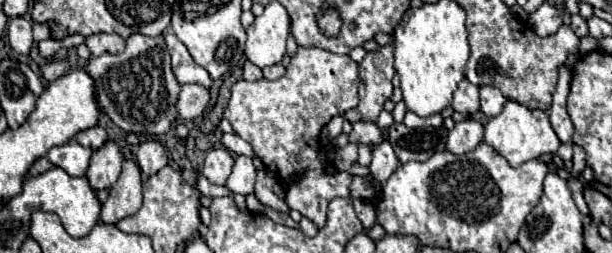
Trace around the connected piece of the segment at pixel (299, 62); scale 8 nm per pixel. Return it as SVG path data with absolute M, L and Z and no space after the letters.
M299 47L297 55L291 59L283 77L275 81L259 79L253 83L239 79L231 89L231 99L223 115L233 125L235 133L255 149L255 155L263 161L263 165L285 183L287 187L285 203L291 209L299 211L303 217L309 217L317 227L323 227L325 223L327 203L333 197L347 197L351 183L351 175L347 175L345 171L337 171L335 175L325 173L325 163L319 159L321 151L319 131L335 115L355 109L355 105L359 103L357 89L359 89L359 65L349 55L335 55L319 47Z

